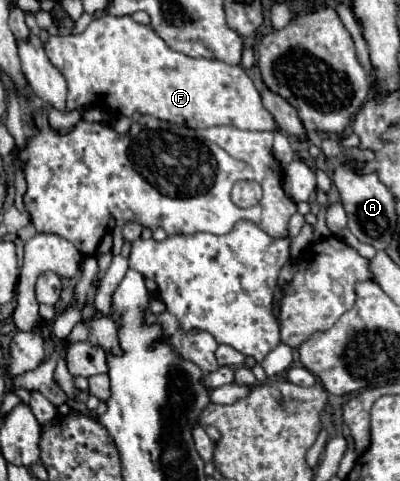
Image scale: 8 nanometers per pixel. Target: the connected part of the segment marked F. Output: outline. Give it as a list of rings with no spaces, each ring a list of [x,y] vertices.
[[[103,16],[95,18],[79,34],[49,36],[47,56],[67,80],[67,110],[85,112],[95,106],[111,112],[113,116],[133,116],[135,112],[139,112],[173,124],[187,124],[191,128],[211,128],[227,124],[241,130],[277,130],[273,116],[261,102],[261,94],[241,66],[229,66],[225,62],[207,58],[189,58],[181,52],[175,52],[149,26],[135,22],[131,16]]]

